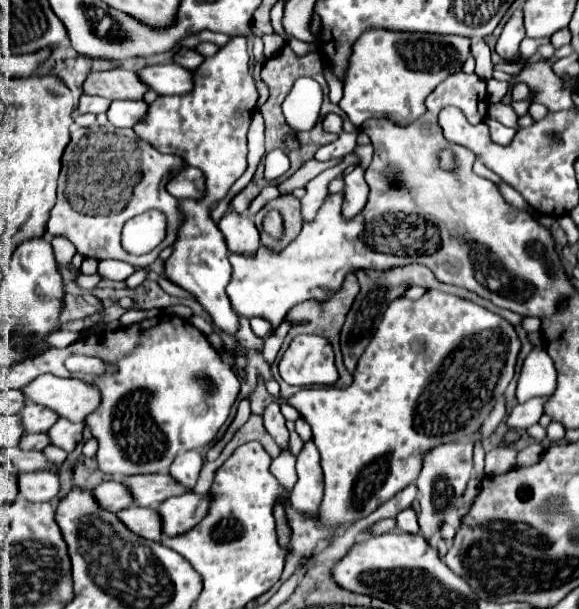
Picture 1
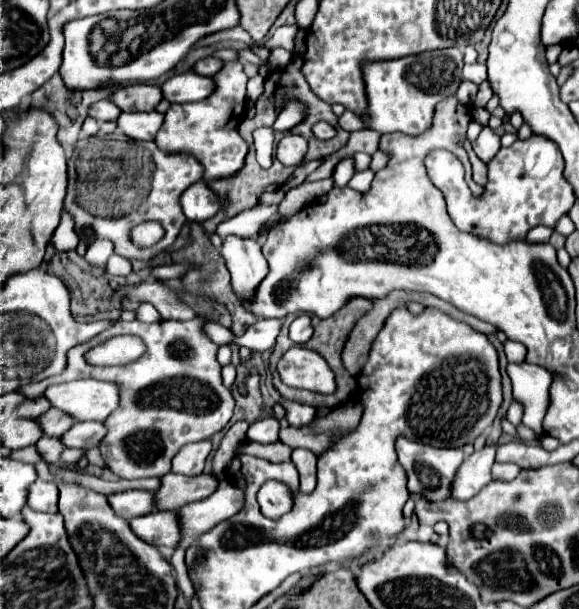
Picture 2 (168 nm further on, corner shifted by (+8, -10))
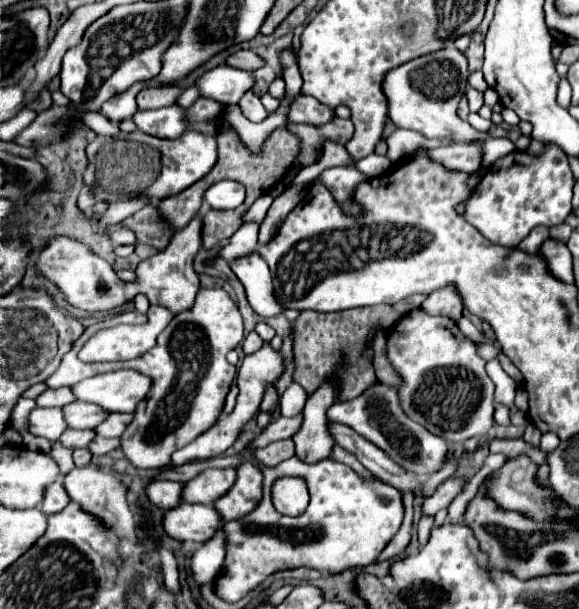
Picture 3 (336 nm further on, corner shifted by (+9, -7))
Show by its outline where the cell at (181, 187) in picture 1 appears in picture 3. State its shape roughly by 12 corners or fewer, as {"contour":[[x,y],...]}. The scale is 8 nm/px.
{"contour":[[219,181],[205,193],[211,209],[235,209],[245,199],[237,181]]}

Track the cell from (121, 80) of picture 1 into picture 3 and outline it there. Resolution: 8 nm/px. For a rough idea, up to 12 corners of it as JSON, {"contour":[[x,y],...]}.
{"contour":[[153,87],[139,93],[139,109],[169,107],[183,89]]}

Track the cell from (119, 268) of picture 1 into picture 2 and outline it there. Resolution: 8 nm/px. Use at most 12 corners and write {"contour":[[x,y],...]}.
{"contour":[[113,254],[106,264],[110,276],[128,276],[130,262]]}

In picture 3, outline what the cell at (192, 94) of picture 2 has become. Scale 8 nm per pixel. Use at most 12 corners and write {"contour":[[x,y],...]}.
{"contour":[[221,65],[197,79],[201,97],[223,105],[255,87],[251,71]]}

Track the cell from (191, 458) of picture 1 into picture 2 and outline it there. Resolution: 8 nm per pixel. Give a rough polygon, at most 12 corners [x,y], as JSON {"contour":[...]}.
{"contour":[[210,440],[182,446],[172,472],[202,474]]}

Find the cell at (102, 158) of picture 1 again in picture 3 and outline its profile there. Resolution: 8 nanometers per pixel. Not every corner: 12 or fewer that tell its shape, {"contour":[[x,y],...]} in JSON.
{"contour":[[215,135],[115,137],[95,161],[109,191],[163,199],[217,163]]}

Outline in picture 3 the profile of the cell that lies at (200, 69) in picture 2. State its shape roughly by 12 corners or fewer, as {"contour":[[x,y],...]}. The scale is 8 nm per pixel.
{"contour":[[237,51],[227,63],[239,69],[255,71],[263,61],[253,51]]}

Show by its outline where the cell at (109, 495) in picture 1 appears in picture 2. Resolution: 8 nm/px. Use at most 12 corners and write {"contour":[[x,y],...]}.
{"contour":[[146,490],[110,494],[108,504],[126,520],[154,510]]}

